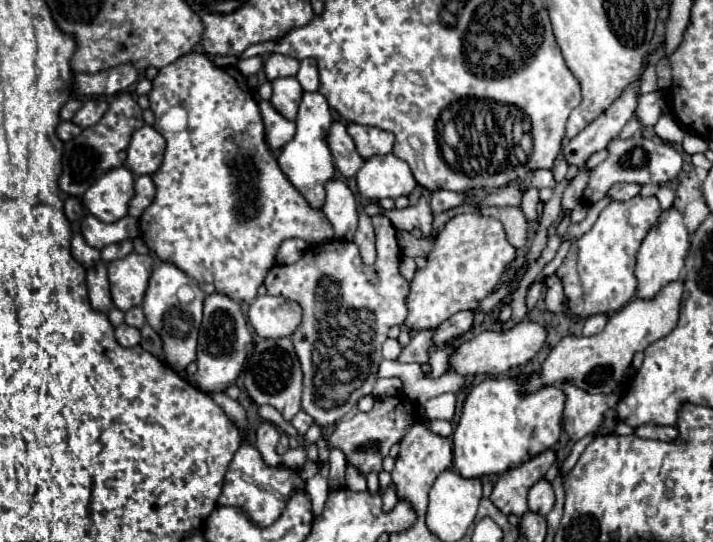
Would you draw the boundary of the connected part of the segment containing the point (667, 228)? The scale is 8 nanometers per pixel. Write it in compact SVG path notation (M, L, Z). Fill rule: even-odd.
M675 207L669 211L663 211L657 227L649 231L649 235L645 237L637 253L637 267L635 267L637 297L645 301L653 299L665 285L679 281L683 275L683 261L685 261L687 249L689 249L689 233L683 223L683 215Z

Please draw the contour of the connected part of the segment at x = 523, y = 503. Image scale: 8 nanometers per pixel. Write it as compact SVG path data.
M553 449L543 451L541 455L533 457L531 461L523 463L517 469L509 469L507 473L499 475L491 493L493 505L503 513L503 515L517 515L521 517L527 513L527 493L533 483L537 483L547 469L555 463L557 453Z

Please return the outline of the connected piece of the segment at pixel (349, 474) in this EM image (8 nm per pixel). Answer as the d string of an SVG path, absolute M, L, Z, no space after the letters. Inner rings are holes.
M347 465L347 471L345 471L345 485L347 485L349 491L357 491L357 493L367 491L367 481L365 481L365 477L363 477L357 469L353 469L353 467L349 467L349 465Z

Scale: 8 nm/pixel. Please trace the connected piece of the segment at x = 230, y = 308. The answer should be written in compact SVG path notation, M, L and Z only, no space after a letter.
M211 293L203 301L203 325L197 347L197 373L189 379L203 391L225 391L241 373L247 355L253 351L253 337L243 317L241 305L225 293Z

